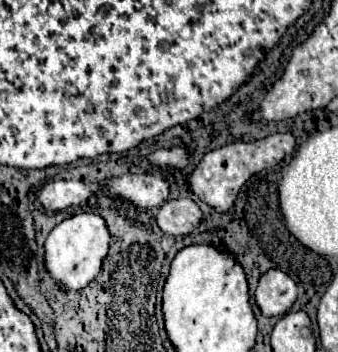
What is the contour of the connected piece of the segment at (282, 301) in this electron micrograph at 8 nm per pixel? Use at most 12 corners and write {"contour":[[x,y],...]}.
{"contour":[[269,269],[255,301],[265,317],[285,315],[297,299],[295,281]]}

